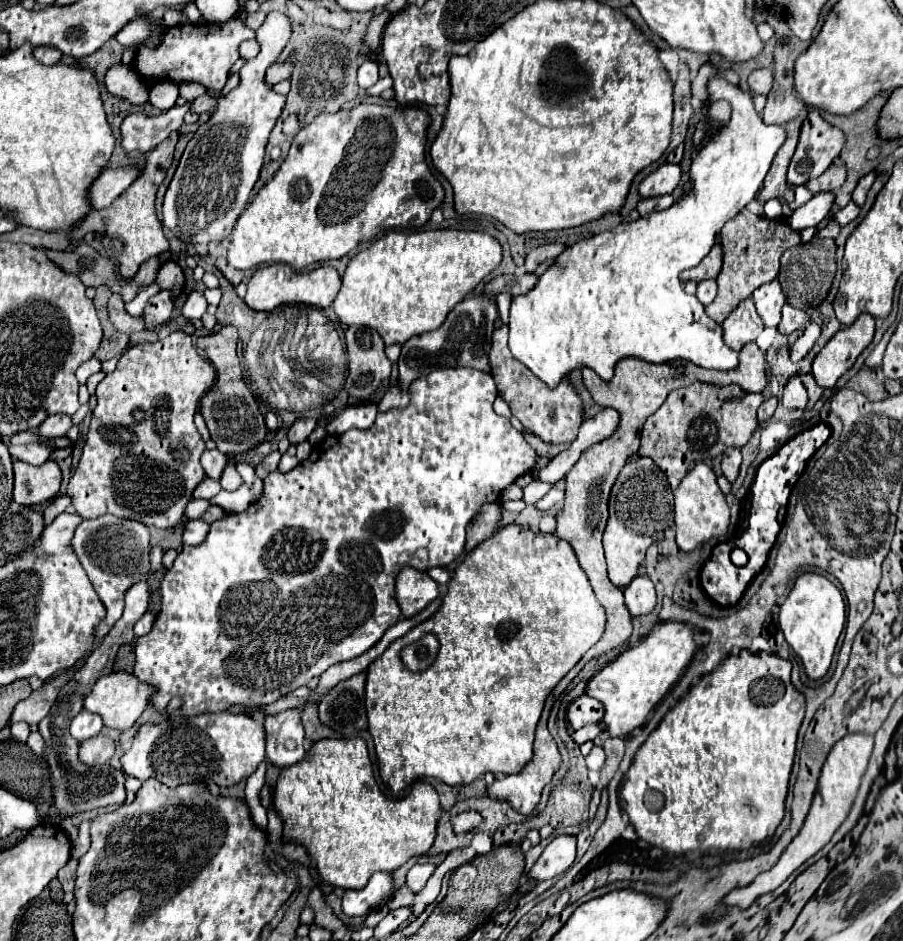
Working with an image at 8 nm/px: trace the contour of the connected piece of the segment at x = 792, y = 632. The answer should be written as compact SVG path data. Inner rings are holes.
M802 573L796 579L788 599L782 603L778 617L780 631L784 633L784 639L794 649L794 653L800 657L804 673L812 681L822 679L830 669L836 643L846 621L846 605L840 589L820 573Z

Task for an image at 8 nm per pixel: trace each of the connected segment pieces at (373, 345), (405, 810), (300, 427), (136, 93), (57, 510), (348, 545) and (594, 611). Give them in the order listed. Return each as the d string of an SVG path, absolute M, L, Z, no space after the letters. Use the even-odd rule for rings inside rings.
M348 327L348 377L346 393L356 399L370 397L378 385L390 377L392 363L384 355L384 341L372 327Z
M360 737L320 739L312 743L302 761L280 769L274 787L274 807L284 819L284 839L306 845L322 879L340 889L362 889L372 873L392 873L410 857L424 855L436 839L436 825L442 813L436 789L424 781L414 783L410 795L404 799L384 797L372 773L366 741Z
M296 419L292 427L288 429L288 441L292 445L298 445L310 437L310 433L316 427L316 419Z
M124 63L112 67L106 73L106 89L110 89L112 95L130 101L132 105L146 103L150 91L148 85L142 81L142 77Z
M68 495L56 497L53 501L42 513L45 526L50 525L57 515L65 512L72 504L72 499Z
M450 367L436 369L430 375L418 377L408 387L410 403L404 409L390 409L386 413L378 413L374 425L370 429L348 429L342 435L328 435L324 441L312 447L312 453L306 461L298 463L292 471L280 473L274 471L264 479L262 497L252 503L246 511L226 515L224 519L212 523L210 533L202 545L182 547L172 569L166 571L160 593L162 593L162 609L154 621L154 627L148 635L140 637L136 643L136 667L134 675L150 685L156 685L158 691L152 697L150 705L156 709L166 709L168 701L174 695L184 699L182 715L192 717L200 713L218 713L226 711L232 705L268 705L280 699L286 693L306 685L312 677L322 675L330 665L350 661L370 647L374 647L380 637L400 621L400 607L394 599L394 579L402 567L414 567L418 571L428 571L430 567L446 567L452 563L462 551L466 541L466 525L474 517L476 509L484 505L484 501L496 501L504 487L514 483L526 471L532 471L536 463L536 451L528 445L524 435L516 431L506 417L494 413L492 403L498 397L494 379L476 369L466 367Z
M506 525L498 529L496 535L476 545L466 559L456 567L452 581L448 581L448 591L442 599L440 609L430 617L428 621L420 623L412 631L422 637L424 633L434 633L440 649L434 659L434 663L424 671L410 671L402 659L400 651L406 647L406 635L396 639L388 645L388 649L368 667L368 679L366 679L366 713L368 713L368 729L372 733L376 755L378 755L378 771L382 781L390 787L392 793L400 793L408 785L412 785L420 777L436 777L448 785L460 785L460 783L472 783L476 777L484 773L500 773L500 775L514 775L520 773L522 767L532 759L532 741L534 741L534 729L540 719L544 701L548 693L558 685L558 681L580 661L580 657L602 637L604 633L604 609L598 603L596 595L592 593L590 581L582 567L578 565L576 553L572 551L572 545L556 535L546 535L540 531L524 529L520 525Z

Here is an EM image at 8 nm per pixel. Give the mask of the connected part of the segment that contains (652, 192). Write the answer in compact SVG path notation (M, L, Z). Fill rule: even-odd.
M662 163L658 169L654 169L648 177L642 179L638 191L642 197L658 197L672 193L676 185L680 183L680 167L674 163Z

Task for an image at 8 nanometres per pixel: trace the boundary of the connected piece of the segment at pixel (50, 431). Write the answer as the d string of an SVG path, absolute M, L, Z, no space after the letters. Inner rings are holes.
M52 415L38 427L38 431L48 439L56 439L56 437L64 437L72 425L74 423L70 415Z

